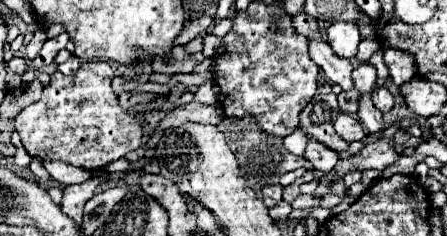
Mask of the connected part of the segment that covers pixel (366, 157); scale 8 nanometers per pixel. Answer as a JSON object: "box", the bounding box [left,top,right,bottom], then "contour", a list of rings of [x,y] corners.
{"box":[332,121,400,177],"contour":[[[398,121],[390,125],[390,129],[386,129],[386,133],[382,137],[378,137],[376,141],[368,143],[366,147],[362,147],[356,155],[348,157],[348,159],[340,159],[336,163],[336,167],[332,169],[332,175],[336,177],[344,177],[350,171],[364,171],[364,169],[386,169],[388,165],[392,165],[400,155],[394,151],[392,147],[392,135],[398,131]]]}

